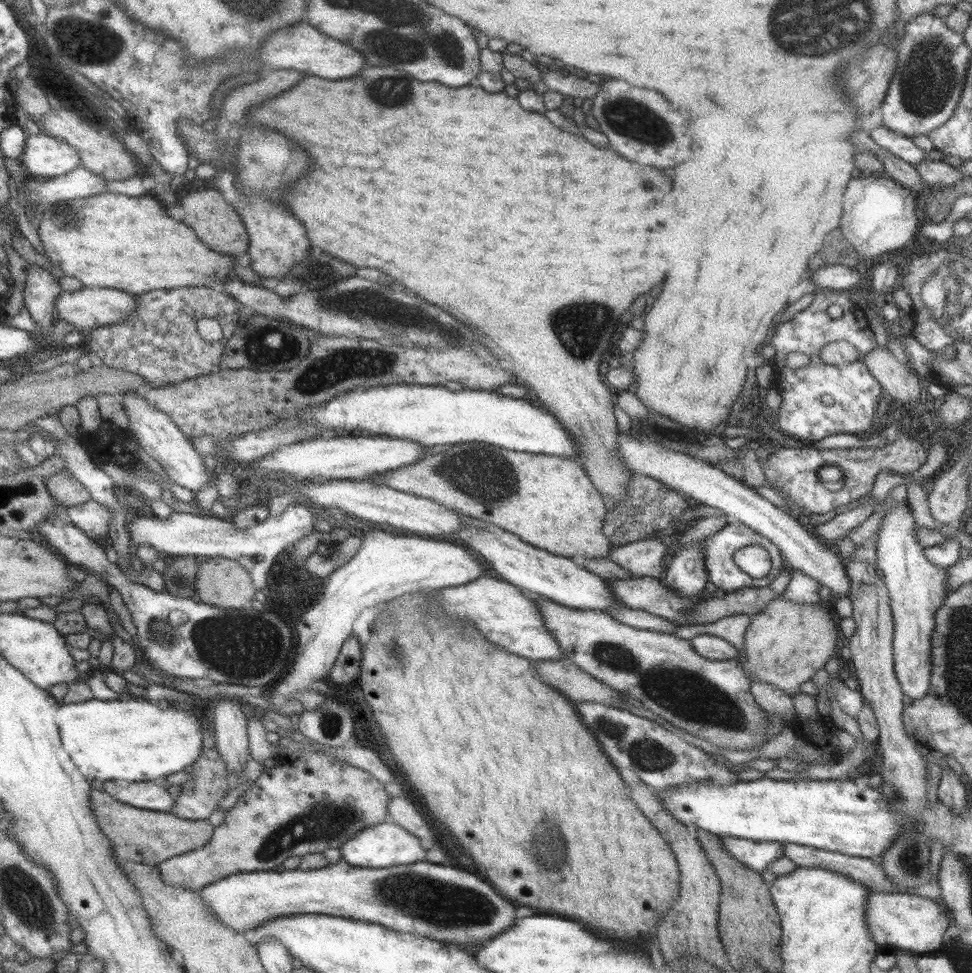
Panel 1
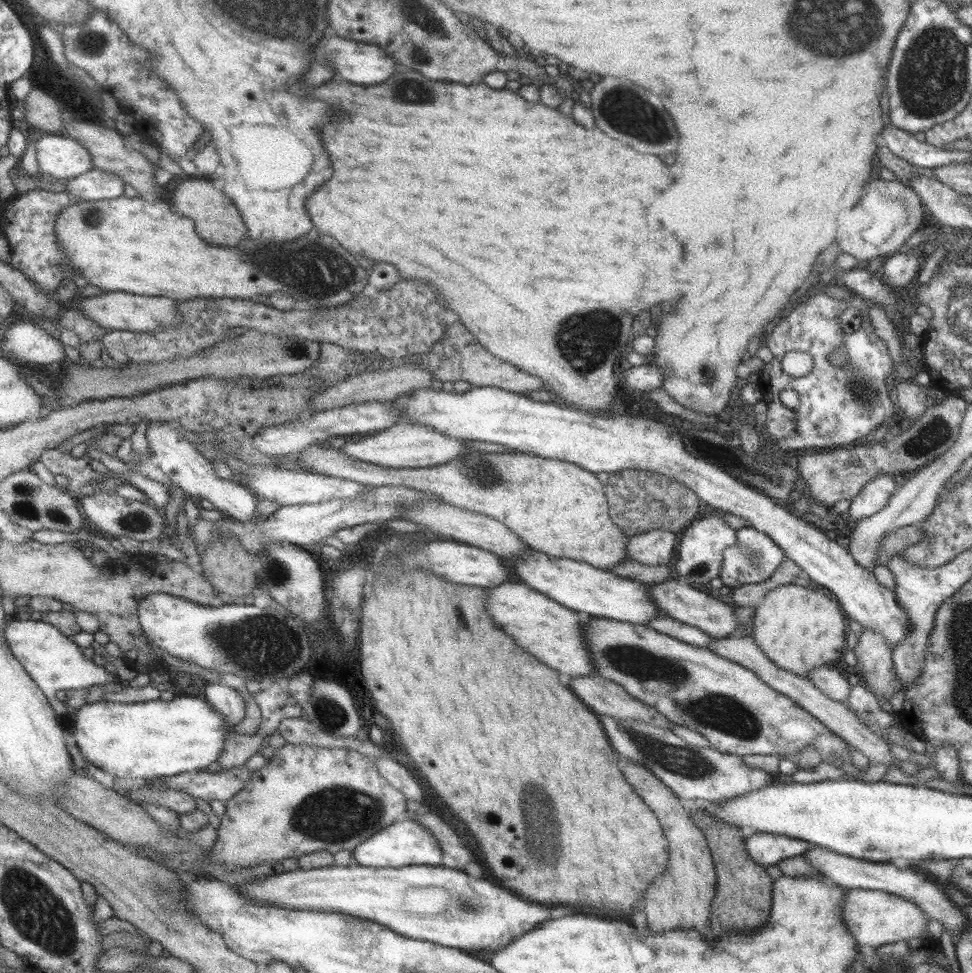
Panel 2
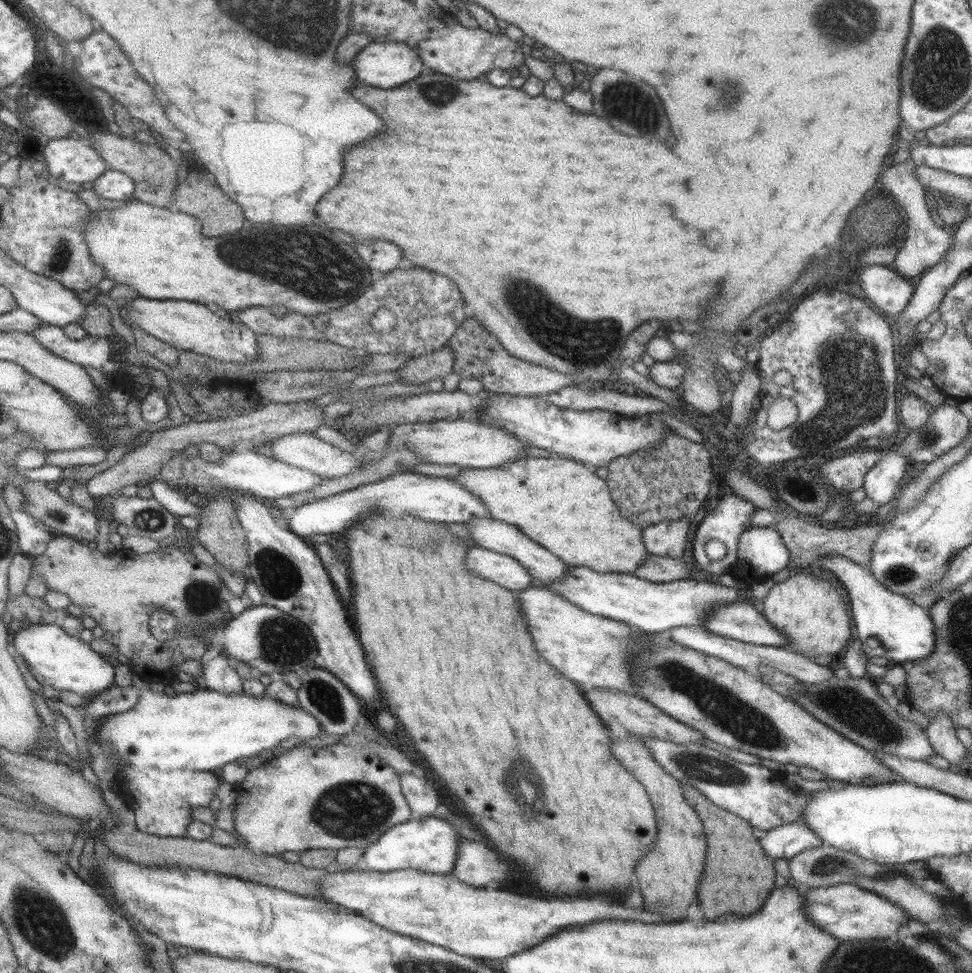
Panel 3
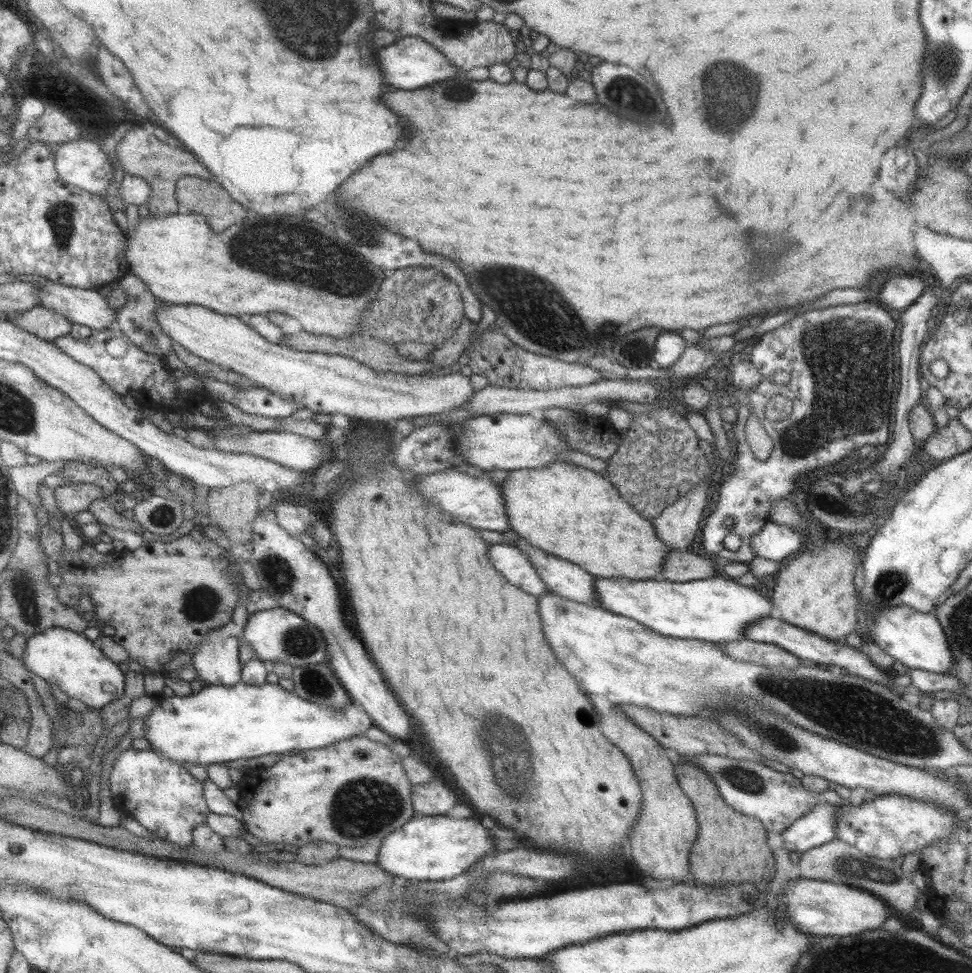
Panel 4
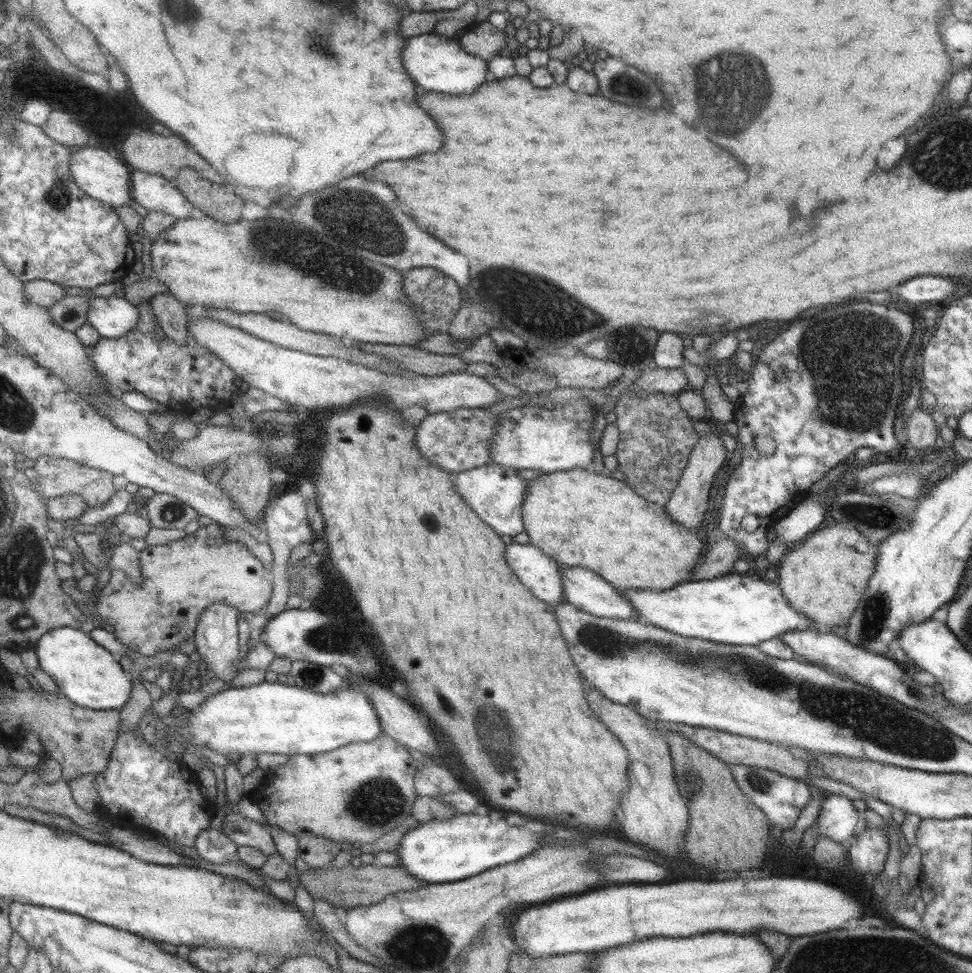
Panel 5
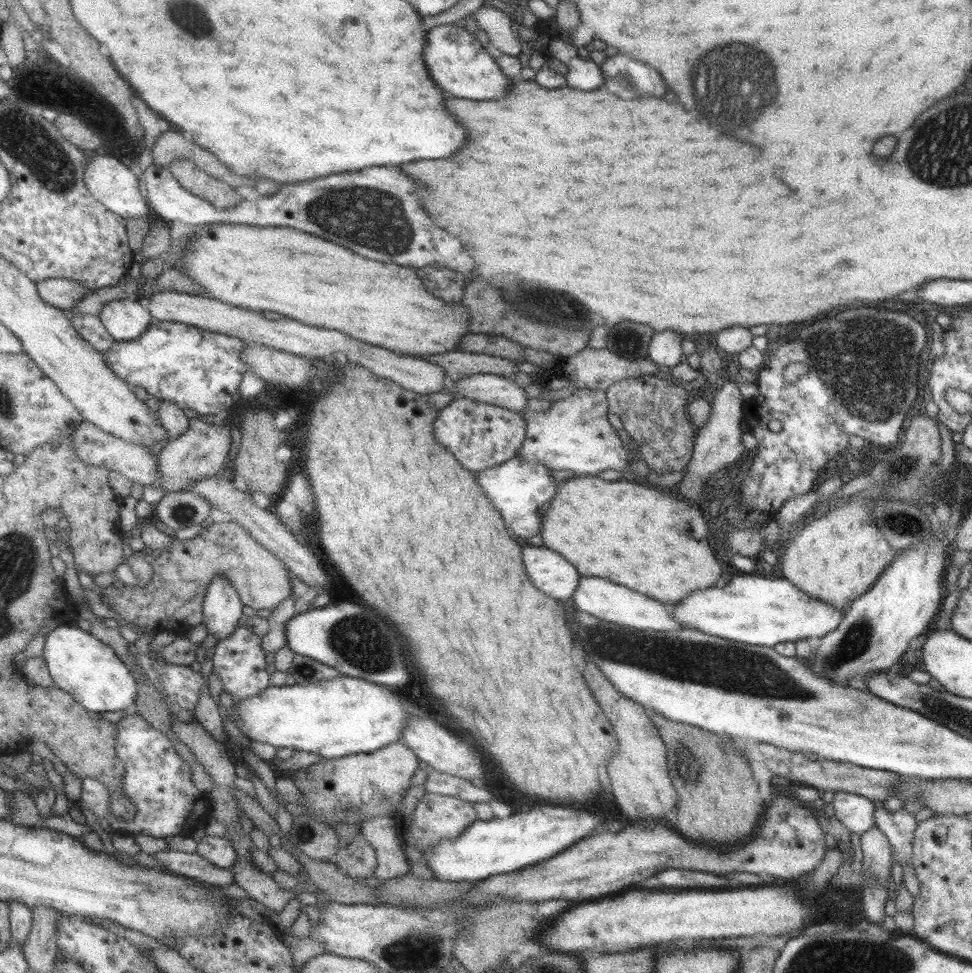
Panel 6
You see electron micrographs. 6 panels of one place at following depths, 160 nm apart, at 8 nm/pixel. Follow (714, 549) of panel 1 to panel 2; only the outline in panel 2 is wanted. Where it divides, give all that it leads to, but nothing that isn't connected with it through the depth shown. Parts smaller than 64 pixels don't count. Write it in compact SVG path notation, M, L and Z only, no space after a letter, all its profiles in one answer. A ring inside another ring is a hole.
M741 527L735 534L738 544L722 550L722 561L718 572L722 584L734 589L742 584L767 580L784 559L783 551L768 536L754 528Z

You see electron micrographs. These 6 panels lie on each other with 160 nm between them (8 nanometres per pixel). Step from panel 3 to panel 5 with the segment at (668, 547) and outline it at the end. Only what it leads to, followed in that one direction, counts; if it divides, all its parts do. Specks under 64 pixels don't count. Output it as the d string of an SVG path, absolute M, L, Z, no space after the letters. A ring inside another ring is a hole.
M712 424L715 431L709 434L699 436L694 447L691 449L687 466L683 469L677 486L670 494L668 501L664 505L665 514L679 526L694 530L701 524L705 508L707 508L707 494L711 492L711 480L715 476L715 472L721 468L723 460L726 458L726 452L722 447L718 434L721 433L721 426Z

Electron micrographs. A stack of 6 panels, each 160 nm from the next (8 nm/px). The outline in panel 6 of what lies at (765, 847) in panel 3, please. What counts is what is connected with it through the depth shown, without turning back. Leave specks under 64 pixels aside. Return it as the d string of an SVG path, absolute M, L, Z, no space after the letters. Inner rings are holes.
M835 793L833 796L834 818L845 826L847 832L851 834L863 834L873 827L873 806L869 799L848 794L848 793Z

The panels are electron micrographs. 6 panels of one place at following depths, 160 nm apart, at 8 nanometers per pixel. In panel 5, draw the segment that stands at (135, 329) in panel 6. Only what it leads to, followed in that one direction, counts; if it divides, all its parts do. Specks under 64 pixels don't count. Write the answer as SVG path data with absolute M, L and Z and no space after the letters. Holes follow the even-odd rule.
M91 295L87 301L87 322L103 338L117 338L135 329L139 313L123 297Z

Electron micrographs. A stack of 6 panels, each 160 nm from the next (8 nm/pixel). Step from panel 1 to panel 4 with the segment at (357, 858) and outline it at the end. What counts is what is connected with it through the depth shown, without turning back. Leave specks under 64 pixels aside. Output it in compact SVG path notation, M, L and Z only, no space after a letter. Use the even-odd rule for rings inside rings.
M444 814L414 815L380 840L375 863L381 870L403 880L447 880L465 873L474 862L497 851L491 839L499 832L485 821L454 819Z

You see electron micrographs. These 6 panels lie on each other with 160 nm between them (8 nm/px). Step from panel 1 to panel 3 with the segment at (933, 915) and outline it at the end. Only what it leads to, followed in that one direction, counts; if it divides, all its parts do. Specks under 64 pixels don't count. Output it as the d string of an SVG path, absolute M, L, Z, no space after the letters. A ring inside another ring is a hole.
M853 882L805 889L805 914L823 932L837 940L870 940L895 937L897 928L909 920L903 911L885 897L859 888Z

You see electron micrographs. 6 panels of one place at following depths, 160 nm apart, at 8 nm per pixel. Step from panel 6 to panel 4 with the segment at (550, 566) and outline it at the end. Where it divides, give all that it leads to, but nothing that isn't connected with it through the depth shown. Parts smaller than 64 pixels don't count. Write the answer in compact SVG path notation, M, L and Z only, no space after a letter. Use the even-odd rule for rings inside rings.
M507 543L489 544L486 557L491 566L509 584L520 588L523 592L535 598L549 592L526 559L526 554L516 546Z

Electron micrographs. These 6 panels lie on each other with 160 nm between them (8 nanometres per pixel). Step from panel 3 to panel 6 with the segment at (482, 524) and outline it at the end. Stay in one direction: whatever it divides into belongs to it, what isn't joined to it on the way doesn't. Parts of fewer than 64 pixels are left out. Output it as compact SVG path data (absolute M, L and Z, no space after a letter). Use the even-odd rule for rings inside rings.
M581 575L570 600L573 600L577 610L616 625L628 626L637 630L656 631L675 630L683 627L671 616L673 605L663 604L655 599L647 598L643 594L635 594L633 590L604 578Z

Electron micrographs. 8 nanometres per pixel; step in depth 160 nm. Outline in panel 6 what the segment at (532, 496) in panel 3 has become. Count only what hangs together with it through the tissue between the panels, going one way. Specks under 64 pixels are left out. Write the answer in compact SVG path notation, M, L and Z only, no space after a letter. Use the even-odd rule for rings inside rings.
M576 475L557 484L553 498L542 510L538 532L542 545L560 554L583 576L607 579L668 605L678 603L683 594L699 586L715 585L721 576L721 566L707 542L709 530L699 509L667 495L656 486L622 478L606 481L597 475Z

